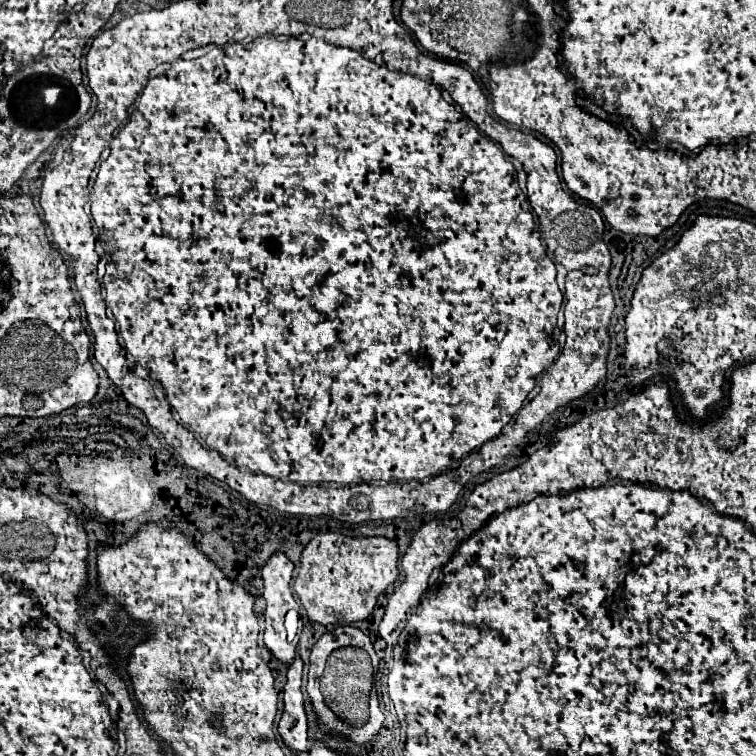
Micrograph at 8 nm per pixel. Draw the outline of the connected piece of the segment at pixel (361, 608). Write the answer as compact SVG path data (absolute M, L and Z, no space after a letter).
M324 533L316 535L302 551L300 571L294 581L294 591L298 593L306 615L322 625L334 625L342 619L342 625L366 619L380 593L384 593L398 579L398 543L386 537L348 537L342 533Z

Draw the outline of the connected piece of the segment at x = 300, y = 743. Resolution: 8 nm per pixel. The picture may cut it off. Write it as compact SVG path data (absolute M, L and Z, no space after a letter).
M296 655L296 661L288 667L288 681L284 685L284 715L278 723L278 731L284 743L292 751L308 749L308 715L304 709L304 695L300 691L302 683L302 659Z

